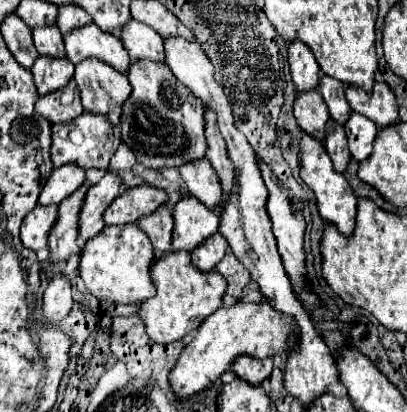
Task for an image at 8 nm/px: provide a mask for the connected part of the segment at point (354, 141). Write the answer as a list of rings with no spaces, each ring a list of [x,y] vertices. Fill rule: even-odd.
[[[352,111],[350,119],[346,121],[346,135],[348,135],[348,145],[350,145],[350,153],[356,161],[364,161],[370,153],[372,153],[372,143],[376,137],[376,123],[372,123],[372,119]]]

